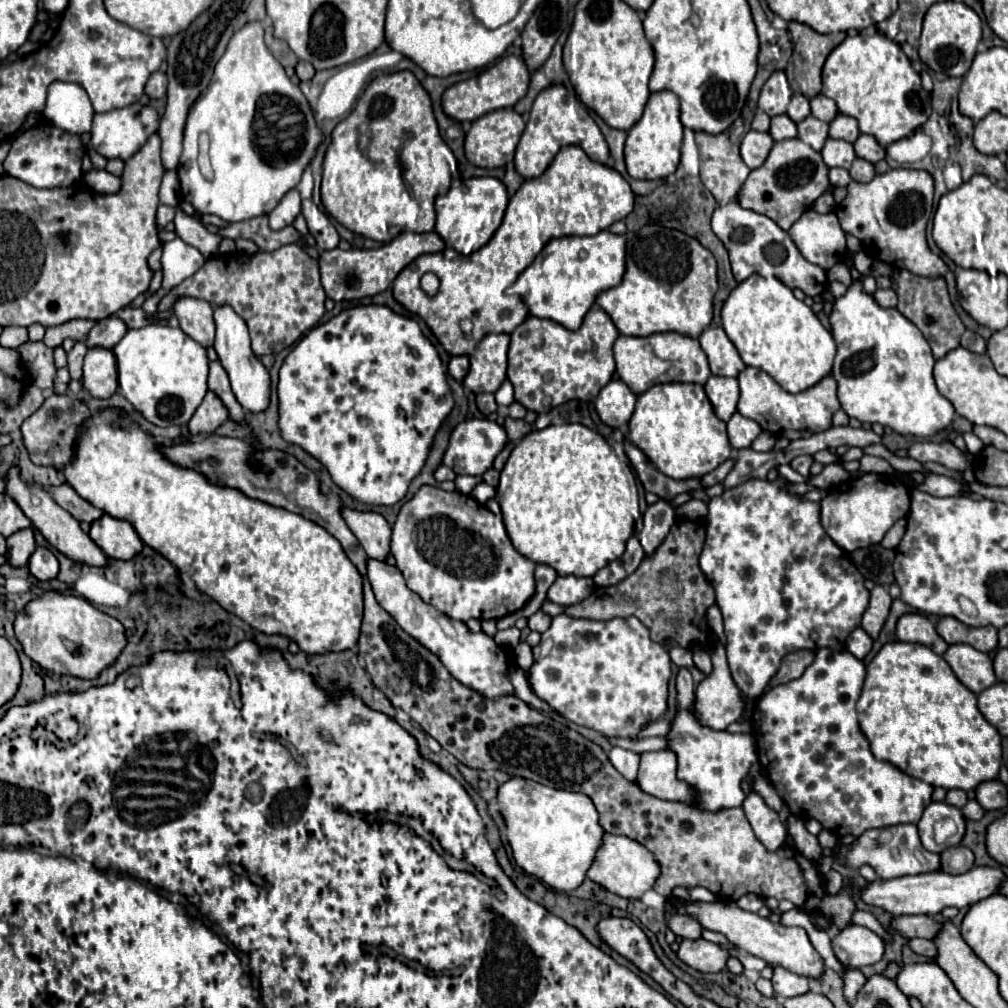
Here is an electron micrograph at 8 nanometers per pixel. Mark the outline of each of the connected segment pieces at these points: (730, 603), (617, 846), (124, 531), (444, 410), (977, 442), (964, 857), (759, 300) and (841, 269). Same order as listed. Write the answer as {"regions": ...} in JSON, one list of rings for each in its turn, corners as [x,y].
{"regions":[[[[776,478],[776,480],[748,480],[742,482],[734,488],[724,490],[722,496],[712,498],[708,502],[708,516],[706,516],[706,542],[700,554],[700,570],[704,572],[706,580],[712,584],[714,594],[716,594],[716,604],[724,616],[724,634],[726,634],[726,658],[728,658],[728,668],[734,678],[734,684],[740,688],[740,692],[748,698],[748,700],[758,700],[760,694],[764,692],[766,684],[770,682],[770,678],[778,672],[780,668],[780,660],[796,650],[810,650],[816,652],[820,648],[832,648],[832,650],[844,650],[844,642],[848,638],[848,634],[860,626],[862,614],[868,608],[868,588],[864,586],[864,576],[856,570],[852,558],[848,552],[844,552],[840,546],[834,544],[834,540],[824,532],[822,524],[820,524],[820,504],[818,502],[810,502],[804,496],[798,494],[790,494],[786,490],[788,482],[784,478]]],[[[604,834],[604,842],[596,852],[594,864],[588,870],[590,880],[604,886],[612,894],[628,900],[642,898],[642,894],[650,890],[652,884],[656,882],[656,876],[660,876],[660,866],[656,864],[656,858],[652,856],[652,852],[648,852],[648,848],[644,848],[636,840],[630,840],[626,836],[614,836],[614,834]]],[[[108,514],[90,524],[90,538],[108,558],[116,560],[132,560],[132,556],[142,550],[142,540],[138,538],[132,524],[116,520]]],[[[376,304],[344,310],[330,322],[312,328],[286,356],[278,374],[278,428],[282,438],[314,456],[324,464],[336,486],[368,506],[392,506],[406,496],[452,406],[447,364],[422,334],[418,322]]],[[[966,432],[962,434],[962,437],[971,454],[976,455],[980,450],[984,449],[983,442],[972,432]]],[[[950,846],[940,854],[940,870],[946,874],[964,874],[974,866],[974,854],[966,846]]],[[[752,274],[740,282],[722,308],[722,326],[738,348],[746,366],[770,374],[786,392],[801,392],[820,382],[832,370],[834,338],[816,318],[816,314],[798,300],[780,280],[766,280]]],[[[836,264],[834,268],[830,268],[830,270],[826,272],[826,276],[828,276],[830,282],[838,280],[838,282],[842,282],[842,284],[846,284],[846,286],[850,286],[850,284],[854,282],[852,276],[850,276],[850,270],[848,270],[844,264]]]]}

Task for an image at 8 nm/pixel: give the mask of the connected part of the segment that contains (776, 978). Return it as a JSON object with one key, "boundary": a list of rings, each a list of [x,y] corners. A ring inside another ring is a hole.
{"boundary":[[[776,966],[774,968],[774,976],[772,976],[772,986],[774,986],[774,992],[782,998],[790,998],[790,996],[798,996],[798,994],[804,994],[808,992],[808,978],[804,976],[798,976],[782,966]]]}

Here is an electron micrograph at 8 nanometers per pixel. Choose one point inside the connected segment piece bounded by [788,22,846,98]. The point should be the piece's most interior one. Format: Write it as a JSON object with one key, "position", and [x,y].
{"position":[810,48]}

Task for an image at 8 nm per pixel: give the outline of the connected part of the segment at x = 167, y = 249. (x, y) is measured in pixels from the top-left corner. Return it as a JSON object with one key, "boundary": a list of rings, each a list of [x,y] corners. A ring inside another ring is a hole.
{"boundary":[[[174,238],[172,242],[166,242],[162,246],[162,270],[164,270],[164,280],[160,290],[150,296],[144,302],[144,310],[148,314],[154,314],[158,308],[158,302],[172,290],[176,288],[182,280],[186,280],[188,276],[192,276],[196,270],[200,270],[204,266],[206,258],[194,248],[188,246],[186,242],[182,242],[180,238]]]}

